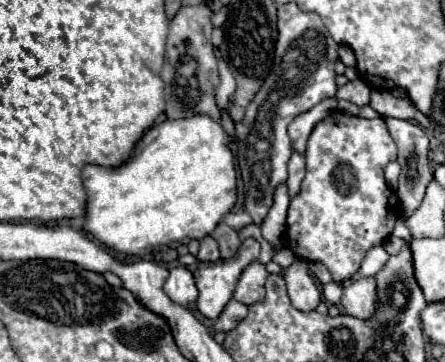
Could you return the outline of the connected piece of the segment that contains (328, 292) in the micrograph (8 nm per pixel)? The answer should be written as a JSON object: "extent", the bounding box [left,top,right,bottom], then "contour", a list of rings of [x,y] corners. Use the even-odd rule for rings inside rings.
{"extent":[323,282,343,304],"contour":[[[329,282],[329,284],[323,286],[323,296],[325,296],[325,300],[327,300],[329,304],[339,304],[341,294],[343,294],[343,288],[341,288],[341,284],[337,284],[337,282]]]}

